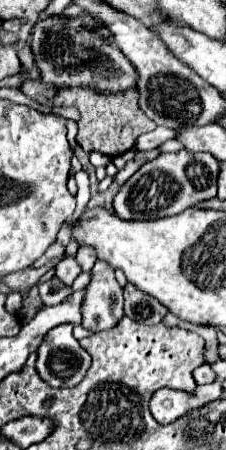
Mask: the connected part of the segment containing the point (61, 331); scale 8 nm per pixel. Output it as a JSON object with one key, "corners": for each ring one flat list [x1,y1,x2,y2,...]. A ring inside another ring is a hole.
{"corners":[[72,324,52,328,38,348,40,378,54,388,74,388,90,368,90,354,72,334]]}

